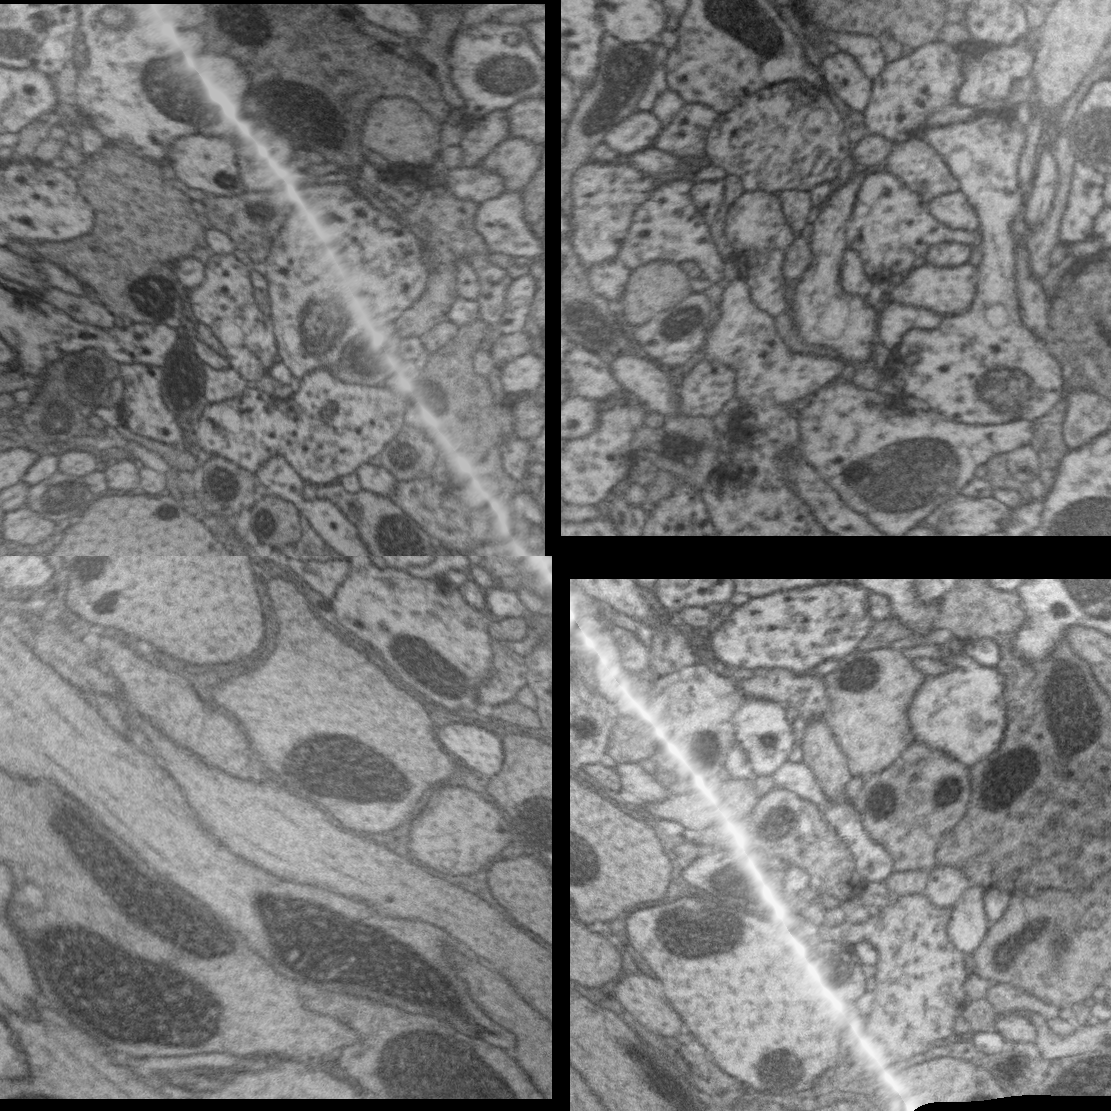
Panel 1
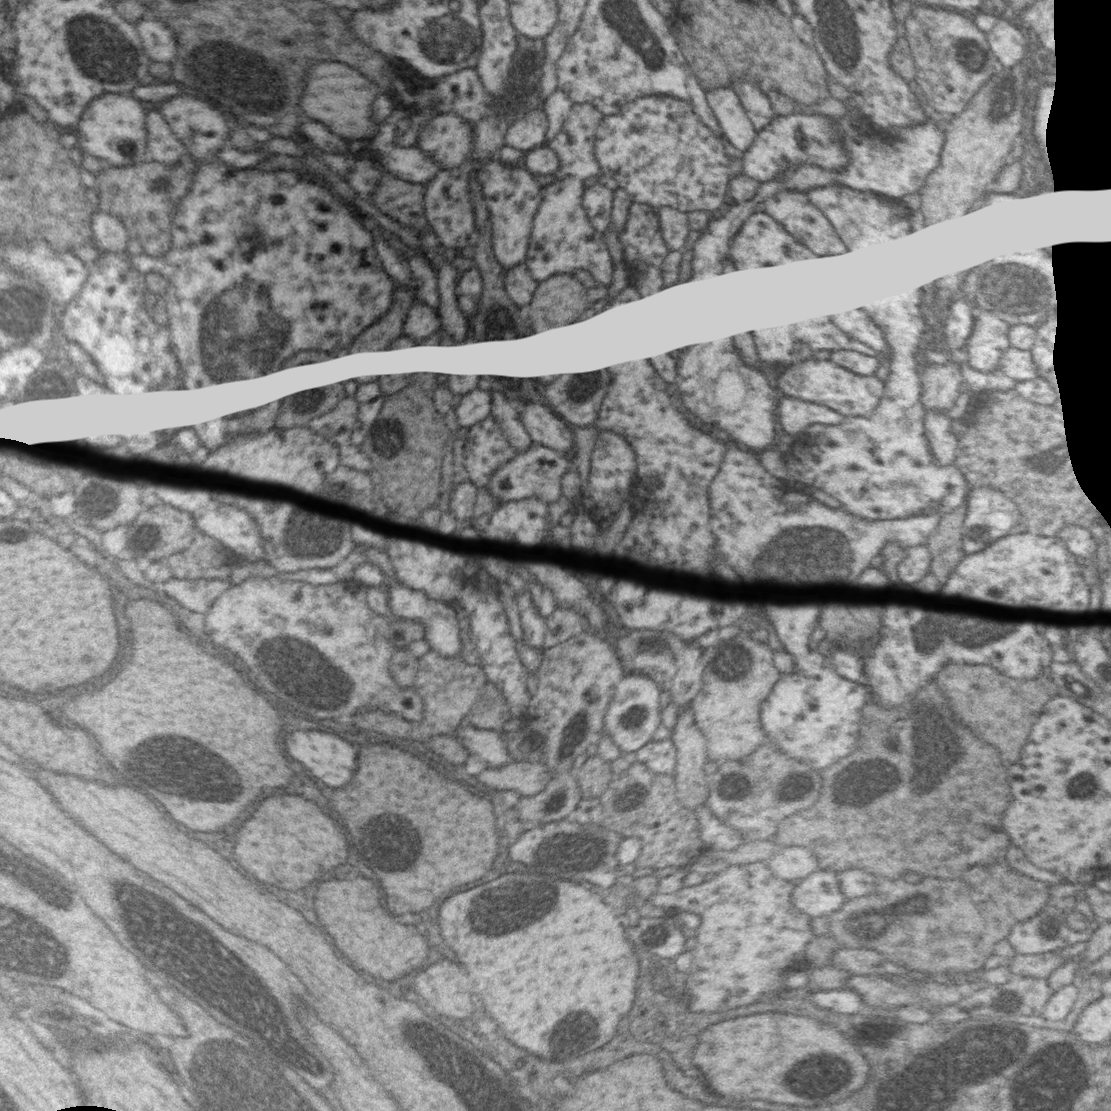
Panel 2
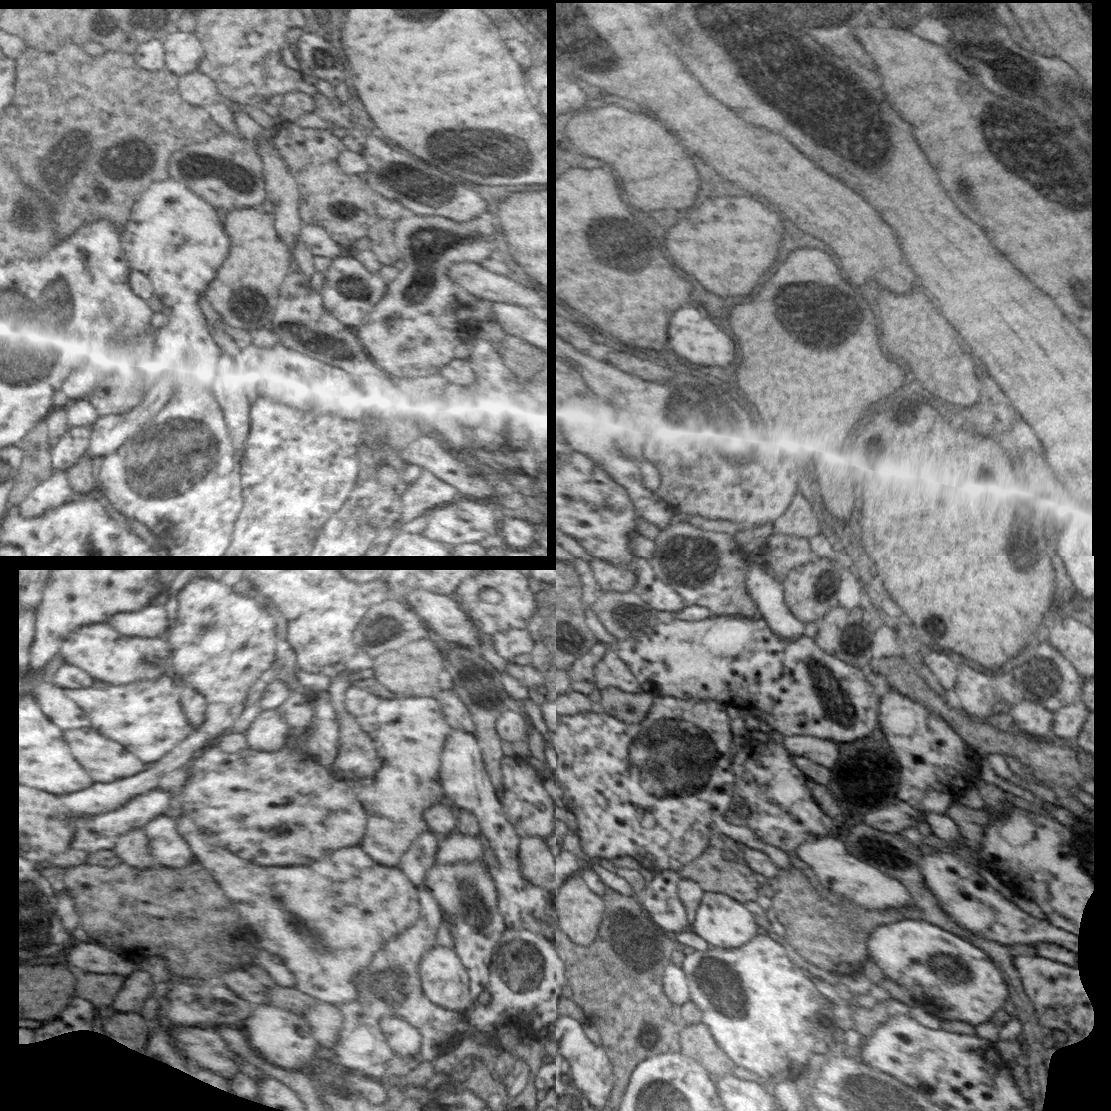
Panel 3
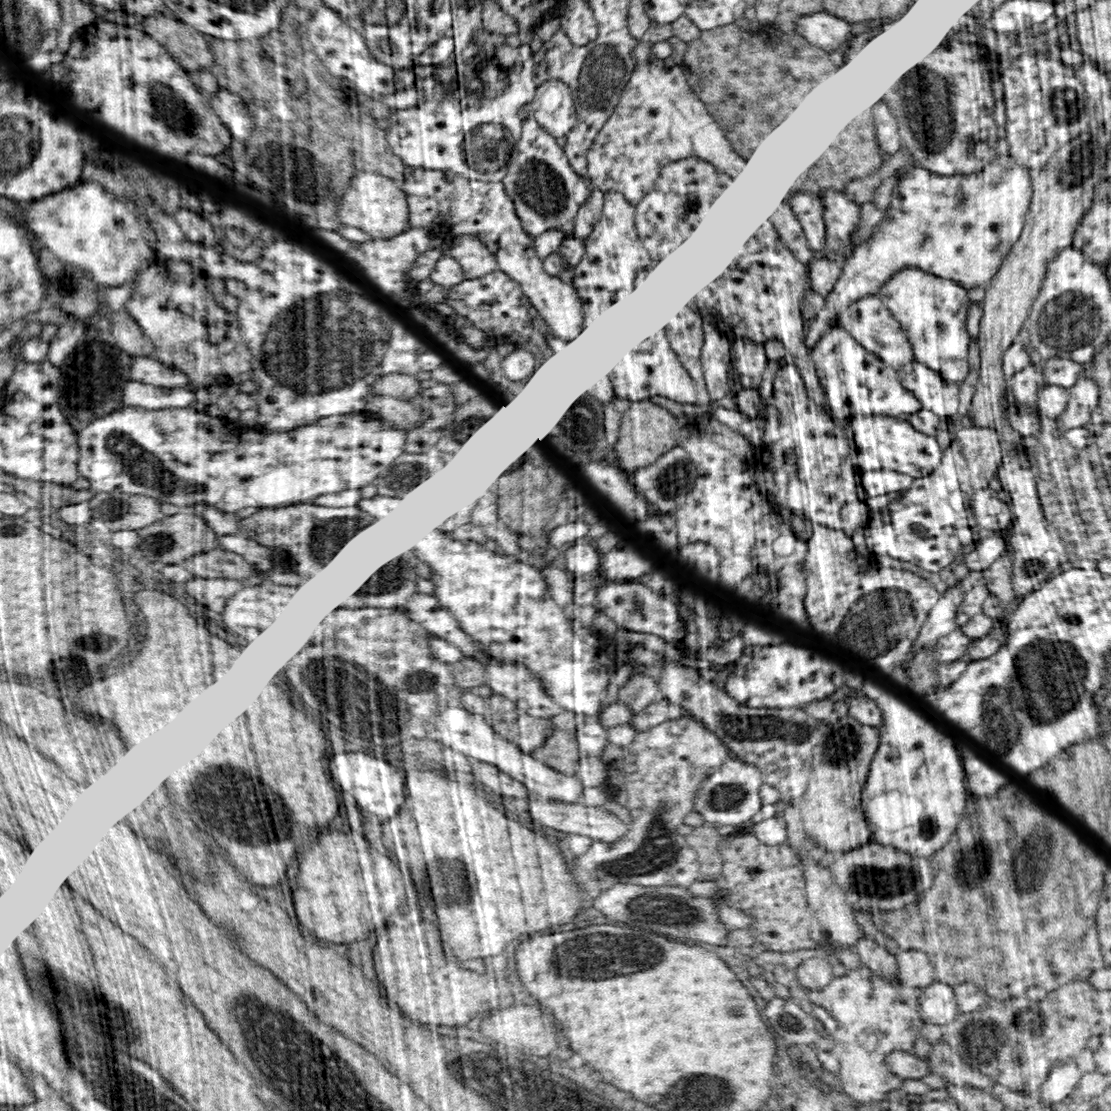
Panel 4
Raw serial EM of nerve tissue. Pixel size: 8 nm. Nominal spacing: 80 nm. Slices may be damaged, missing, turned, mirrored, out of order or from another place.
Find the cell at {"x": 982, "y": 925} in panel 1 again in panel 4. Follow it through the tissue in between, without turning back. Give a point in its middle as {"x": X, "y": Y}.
{"x": 938, "y": 1005}

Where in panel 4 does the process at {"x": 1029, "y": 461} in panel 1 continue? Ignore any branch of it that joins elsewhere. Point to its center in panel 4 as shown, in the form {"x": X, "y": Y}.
{"x": 972, "y": 607}

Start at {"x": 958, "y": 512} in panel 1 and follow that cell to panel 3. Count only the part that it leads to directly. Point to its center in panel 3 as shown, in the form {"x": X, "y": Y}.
{"x": 116, "y": 393}

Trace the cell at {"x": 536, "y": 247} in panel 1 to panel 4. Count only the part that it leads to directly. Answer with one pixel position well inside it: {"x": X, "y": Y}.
{"x": 498, "y": 304}

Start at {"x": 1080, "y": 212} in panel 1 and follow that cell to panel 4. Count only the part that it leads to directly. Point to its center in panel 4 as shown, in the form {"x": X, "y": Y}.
{"x": 1027, "y": 388}

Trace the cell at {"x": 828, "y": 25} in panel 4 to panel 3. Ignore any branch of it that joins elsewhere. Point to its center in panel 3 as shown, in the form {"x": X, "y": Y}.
{"x": 93, "y": 958}

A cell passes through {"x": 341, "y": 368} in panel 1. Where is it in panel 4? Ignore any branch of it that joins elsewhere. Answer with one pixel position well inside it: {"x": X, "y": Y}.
{"x": 404, "y": 387}

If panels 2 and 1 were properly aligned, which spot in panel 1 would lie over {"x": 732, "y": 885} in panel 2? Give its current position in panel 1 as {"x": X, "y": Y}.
{"x": 894, "y": 919}

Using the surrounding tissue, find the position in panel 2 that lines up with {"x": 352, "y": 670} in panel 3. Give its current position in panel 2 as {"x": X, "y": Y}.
{"x": 601, "y": 294}

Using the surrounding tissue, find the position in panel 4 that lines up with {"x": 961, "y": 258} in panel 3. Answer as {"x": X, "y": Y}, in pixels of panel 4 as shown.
{"x": 111, "y": 877}

